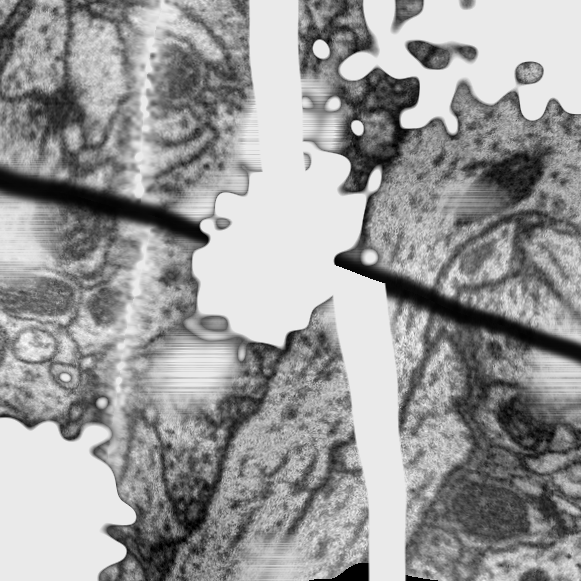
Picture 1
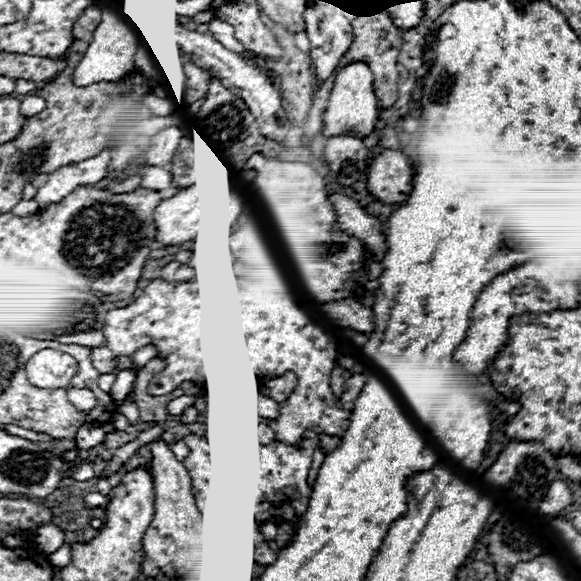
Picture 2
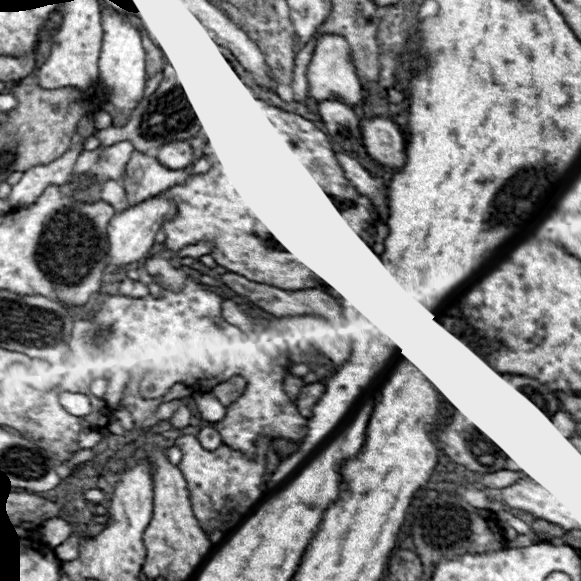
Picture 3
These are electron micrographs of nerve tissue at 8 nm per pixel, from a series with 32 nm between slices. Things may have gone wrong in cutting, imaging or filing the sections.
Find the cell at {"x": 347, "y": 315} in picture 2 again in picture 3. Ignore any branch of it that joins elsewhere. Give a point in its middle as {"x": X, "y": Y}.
{"x": 276, "y": 302}

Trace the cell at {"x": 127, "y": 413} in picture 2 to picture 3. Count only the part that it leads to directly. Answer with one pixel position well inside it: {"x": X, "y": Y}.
{"x": 126, "y": 420}

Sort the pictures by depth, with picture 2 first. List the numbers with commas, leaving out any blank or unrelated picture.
2, 3, 1

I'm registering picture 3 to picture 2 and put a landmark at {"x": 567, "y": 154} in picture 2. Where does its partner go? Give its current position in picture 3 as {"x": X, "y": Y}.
{"x": 556, "y": 134}

